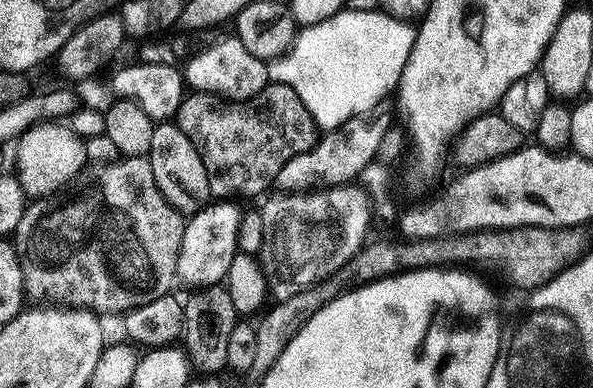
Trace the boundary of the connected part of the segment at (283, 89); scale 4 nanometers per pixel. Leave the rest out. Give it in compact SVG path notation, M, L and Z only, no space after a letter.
M271 82L263 91L256 93L256 97L241 101L223 99L221 95L187 94L178 110L176 122L196 145L208 173L208 189L218 201L234 201L239 198L237 195L269 192L269 187L275 186L280 169L284 169L292 157L300 157L300 153L312 149L320 138L320 129L308 109L304 109L304 101L296 97L296 89L287 83Z

